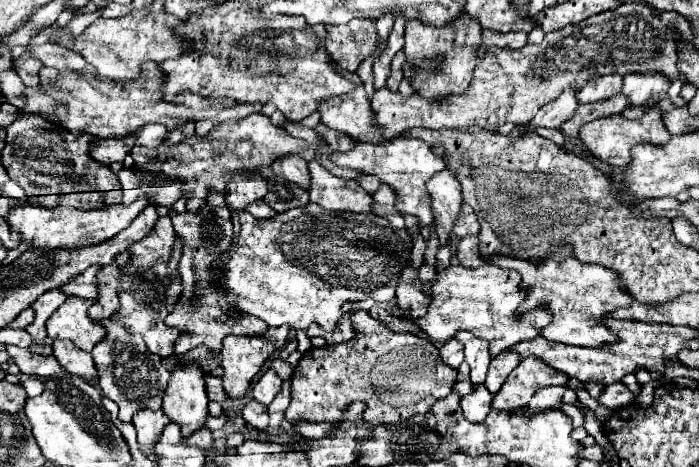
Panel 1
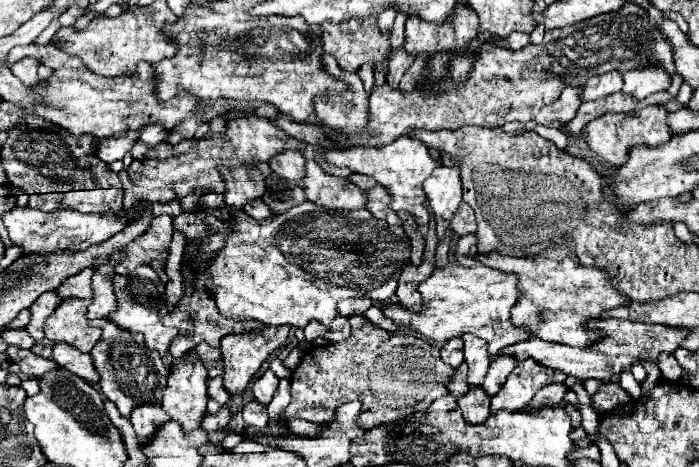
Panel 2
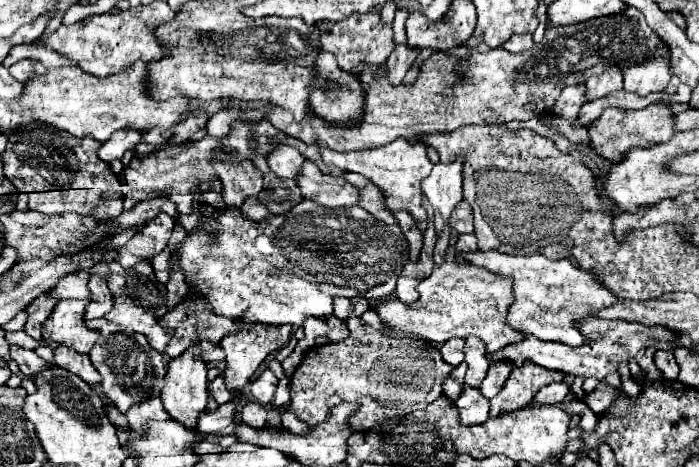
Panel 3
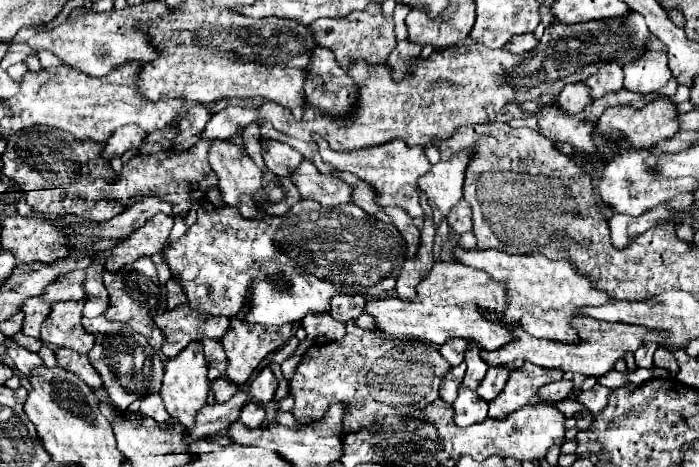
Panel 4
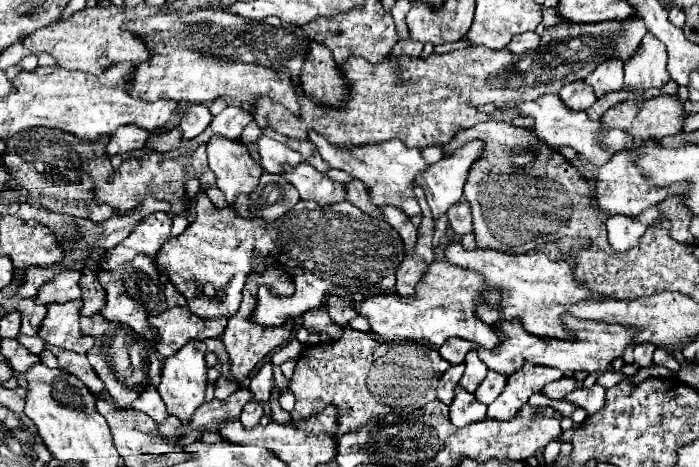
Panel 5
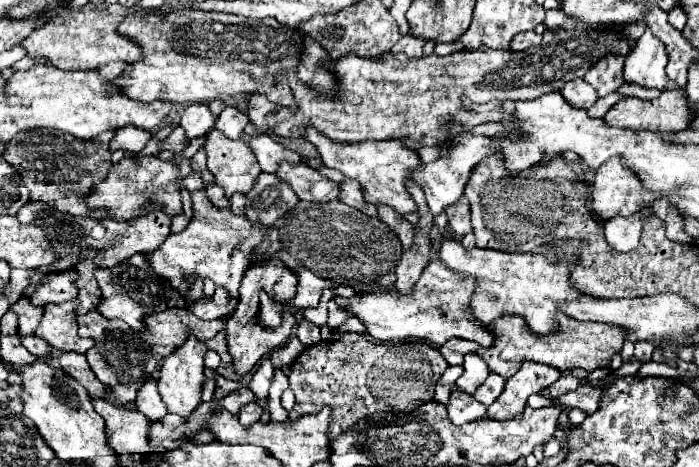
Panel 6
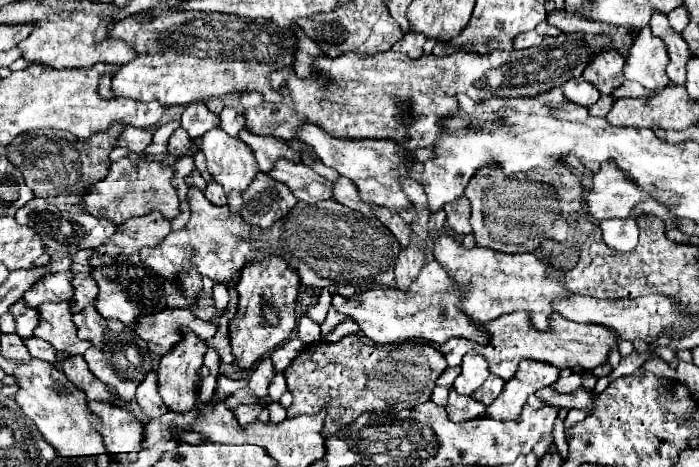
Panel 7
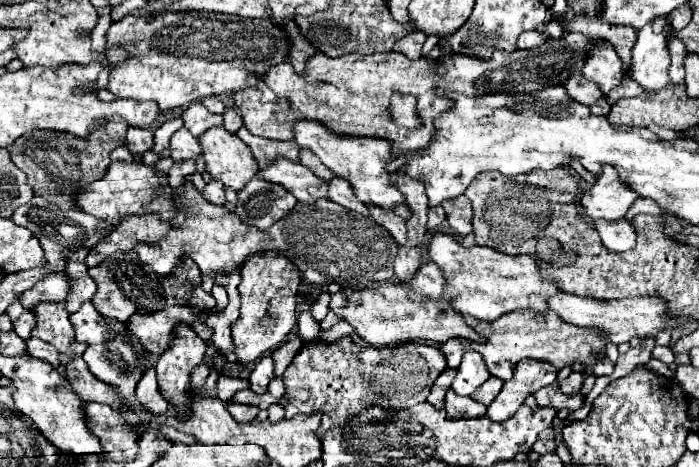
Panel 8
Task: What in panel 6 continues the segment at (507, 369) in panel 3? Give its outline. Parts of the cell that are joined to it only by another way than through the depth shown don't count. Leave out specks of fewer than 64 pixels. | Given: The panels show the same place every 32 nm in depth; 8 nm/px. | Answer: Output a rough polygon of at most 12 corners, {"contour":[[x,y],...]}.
{"contour":[[488,374],[474,392],[482,404],[492,404],[504,390],[504,378]]}

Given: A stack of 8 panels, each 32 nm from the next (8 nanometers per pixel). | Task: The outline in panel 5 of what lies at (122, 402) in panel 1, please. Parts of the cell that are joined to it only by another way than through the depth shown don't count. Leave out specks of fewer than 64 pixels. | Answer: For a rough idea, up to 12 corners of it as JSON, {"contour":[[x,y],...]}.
{"contour":[[102,314],[82,316],[96,338],[86,356],[118,408],[148,386],[162,362],[144,336]]}

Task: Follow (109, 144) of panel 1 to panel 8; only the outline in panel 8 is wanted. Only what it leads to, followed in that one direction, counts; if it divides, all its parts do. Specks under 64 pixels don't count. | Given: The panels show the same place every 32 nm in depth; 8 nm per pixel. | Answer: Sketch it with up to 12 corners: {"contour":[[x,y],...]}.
{"contour":[[150,128],[126,132],[126,146],[134,154],[144,154],[154,146]]}

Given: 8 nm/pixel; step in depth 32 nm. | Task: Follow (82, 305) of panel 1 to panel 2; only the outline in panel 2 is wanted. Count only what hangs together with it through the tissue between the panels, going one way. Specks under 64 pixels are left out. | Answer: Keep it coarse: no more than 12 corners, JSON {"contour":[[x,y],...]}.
{"contour":[[64,300],[44,324],[46,338],[90,352],[102,330],[84,318],[90,302]]}

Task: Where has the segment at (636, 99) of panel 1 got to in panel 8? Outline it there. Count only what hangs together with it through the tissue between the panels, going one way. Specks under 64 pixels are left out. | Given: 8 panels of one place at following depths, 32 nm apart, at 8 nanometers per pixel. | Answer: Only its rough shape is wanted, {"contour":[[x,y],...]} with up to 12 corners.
{"contour":[[652,24],[638,30],[626,76],[644,90],[660,90],[668,80],[666,38]]}

